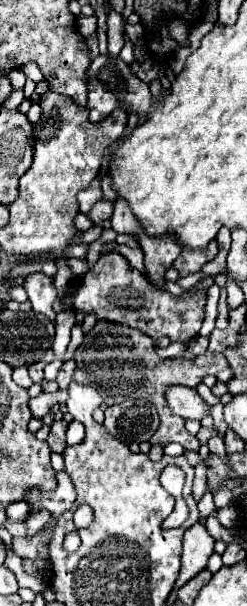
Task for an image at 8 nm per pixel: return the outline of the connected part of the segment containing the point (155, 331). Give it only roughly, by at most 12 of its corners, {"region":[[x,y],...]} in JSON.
{"region":[[121,254],[73,290],[75,312],[187,342],[207,290],[157,290]]}

